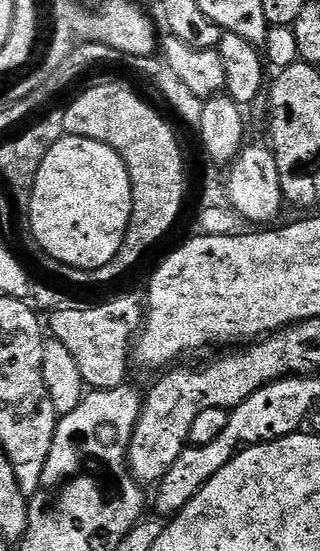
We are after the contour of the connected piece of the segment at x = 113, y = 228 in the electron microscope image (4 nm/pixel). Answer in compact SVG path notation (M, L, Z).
M65 134L46 153L26 208L26 223L31 238L33 235L37 245L50 258L57 259L57 264L93 271L114 261L118 249L122 249L131 216L130 173L110 145Z

